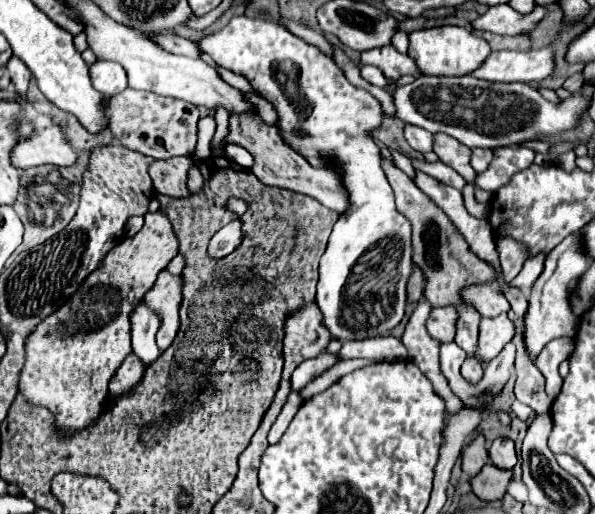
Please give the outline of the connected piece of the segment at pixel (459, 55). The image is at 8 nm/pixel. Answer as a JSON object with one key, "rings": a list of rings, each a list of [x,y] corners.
{"rings":[[[445,25],[441,28],[417,30],[409,34],[409,56],[415,60],[421,74],[437,74],[437,76],[461,76],[471,74],[481,66],[491,53],[488,43],[470,30],[456,25]]]}

